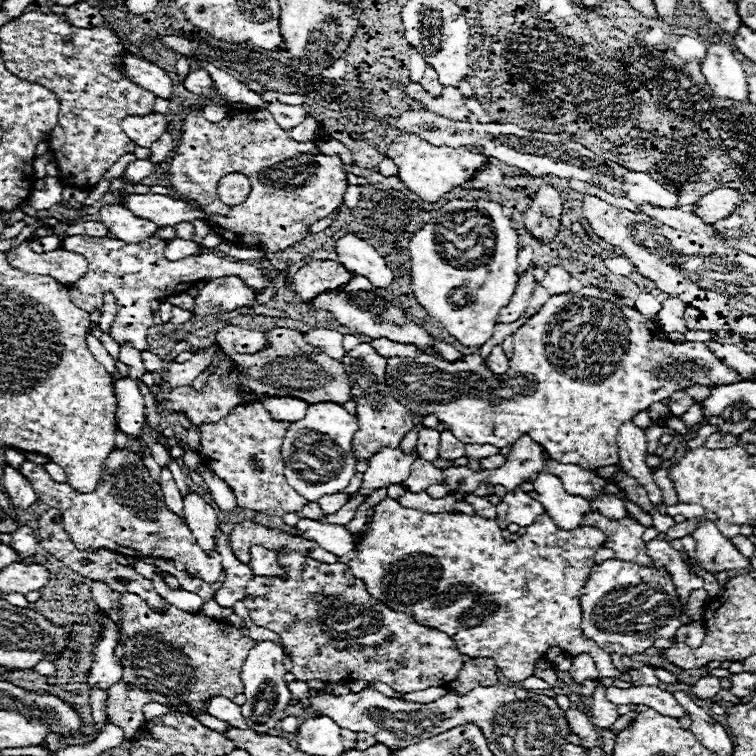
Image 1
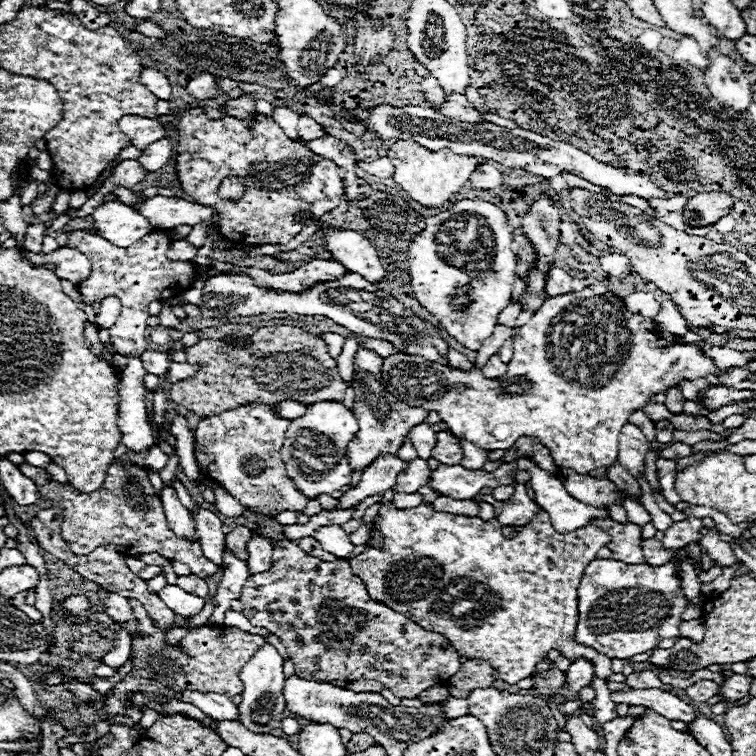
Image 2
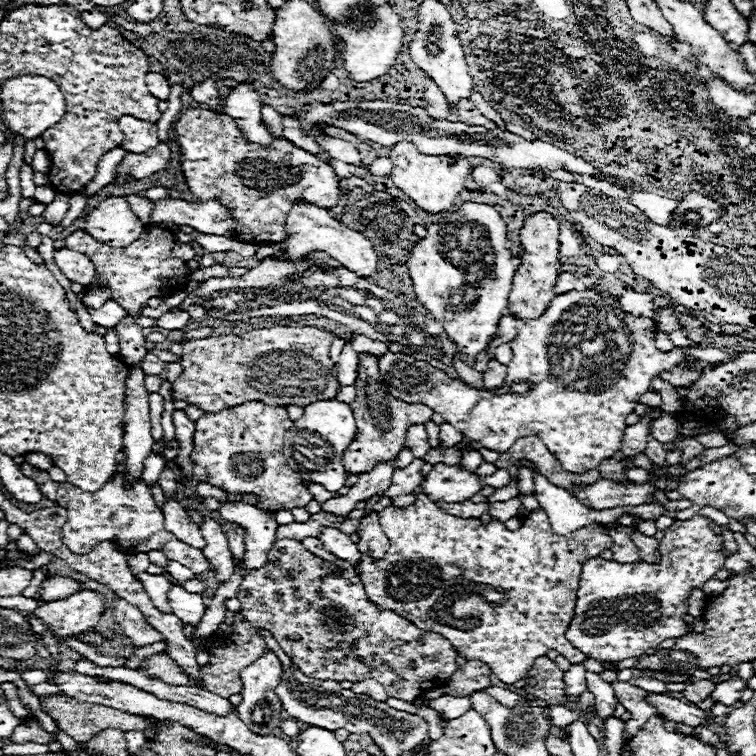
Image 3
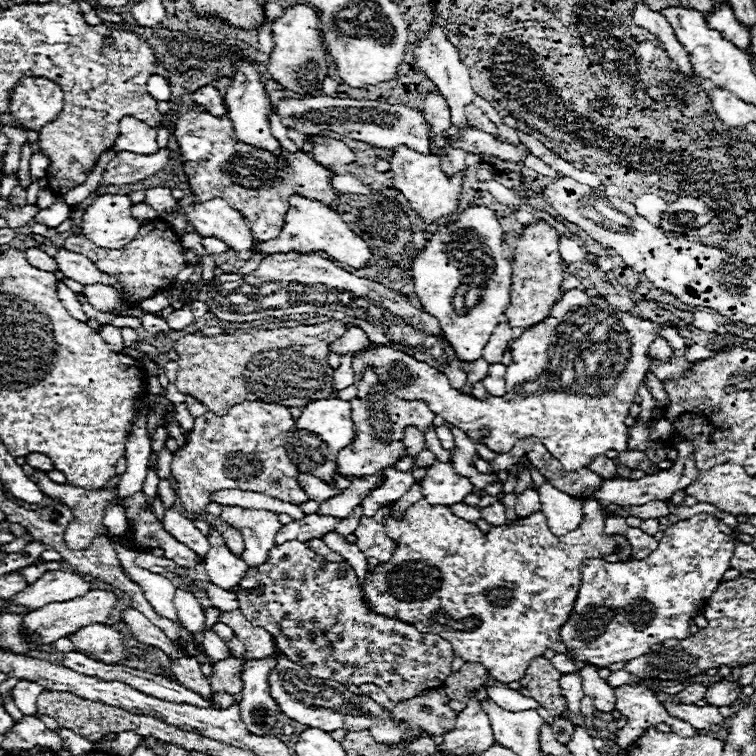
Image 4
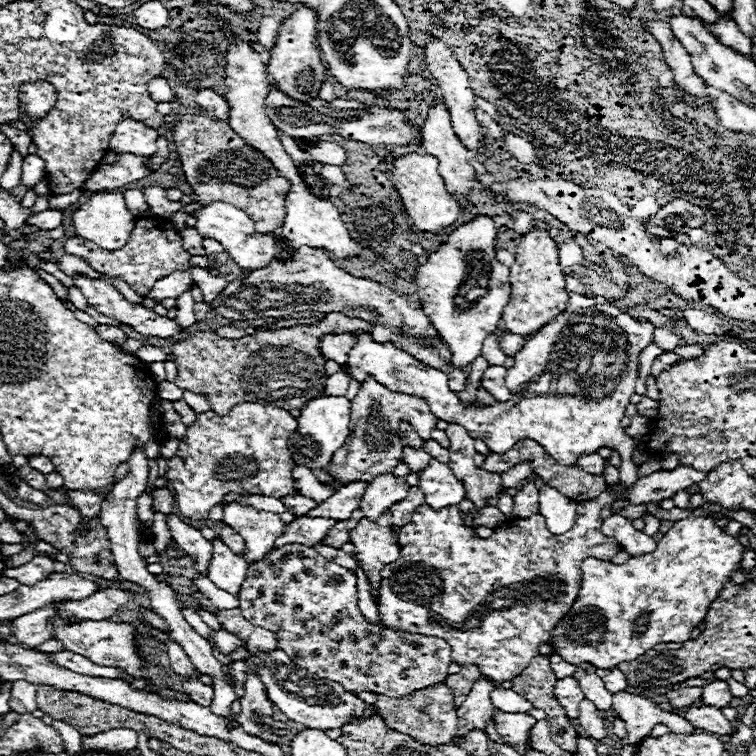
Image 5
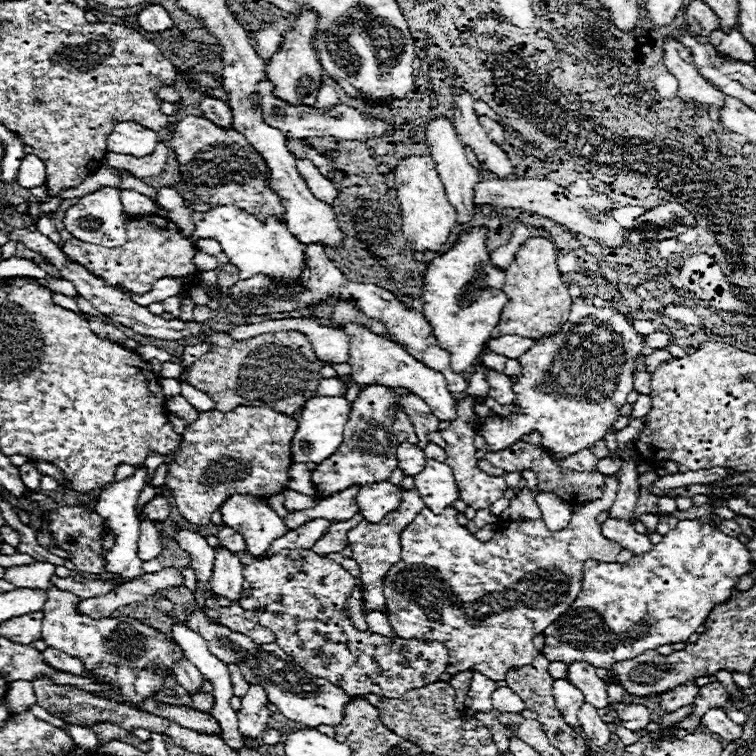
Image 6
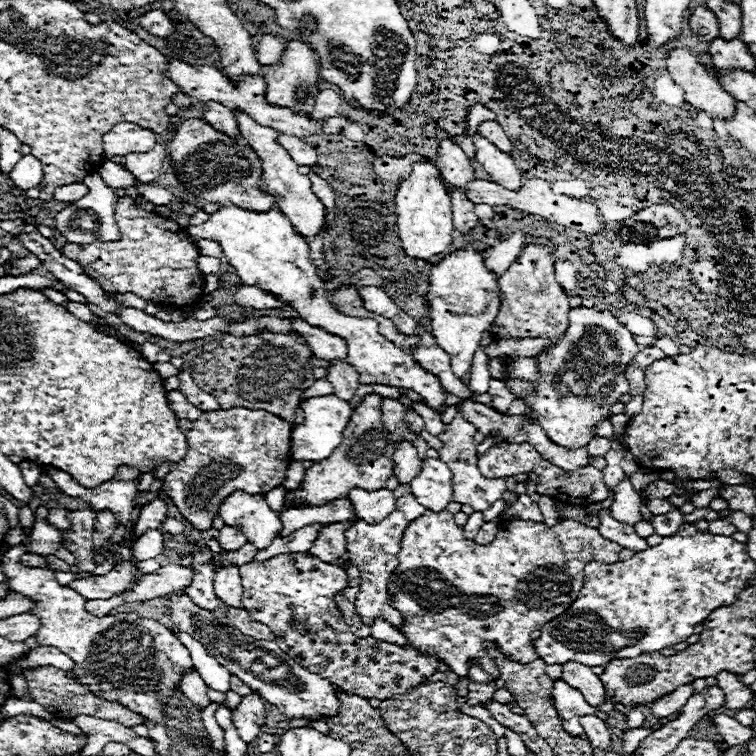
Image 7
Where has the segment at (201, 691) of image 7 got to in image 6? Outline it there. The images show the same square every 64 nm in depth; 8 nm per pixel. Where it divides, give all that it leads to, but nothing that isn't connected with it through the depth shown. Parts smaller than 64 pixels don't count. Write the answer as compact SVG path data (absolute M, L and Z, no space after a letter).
M182 658L180 662L174 664L174 674L176 674L176 680L180 682L180 686L182 686L188 694L192 694L194 690L202 688L202 680L204 680L204 678L202 678L202 674L196 670L196 666L190 664L188 658Z

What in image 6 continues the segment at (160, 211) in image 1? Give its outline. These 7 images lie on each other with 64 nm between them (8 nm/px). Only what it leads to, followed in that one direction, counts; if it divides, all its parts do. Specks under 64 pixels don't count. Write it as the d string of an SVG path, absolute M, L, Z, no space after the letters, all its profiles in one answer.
M212 206L208 212L204 212L204 218L195 224L192 236L196 240L199 238L218 240L222 244L224 254L240 270L240 278L244 280L252 278L258 272L274 276L276 280L282 280L286 284L308 278L308 268L304 266L302 244L288 232L282 220L276 222L274 218L268 218L266 222L260 222L252 214L236 206Z

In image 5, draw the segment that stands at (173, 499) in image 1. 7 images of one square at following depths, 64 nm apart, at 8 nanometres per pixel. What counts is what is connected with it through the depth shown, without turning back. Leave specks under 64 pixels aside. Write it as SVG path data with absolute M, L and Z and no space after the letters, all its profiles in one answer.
M166 514L166 524L172 534L172 540L184 548L184 552L196 562L198 572L206 574L208 562L212 558L212 544L200 534L198 528L184 524L176 514Z

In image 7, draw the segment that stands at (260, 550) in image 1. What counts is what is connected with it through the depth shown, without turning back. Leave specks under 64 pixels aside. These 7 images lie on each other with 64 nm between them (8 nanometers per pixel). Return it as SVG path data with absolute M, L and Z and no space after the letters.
M234 492L220 504L218 516L228 526L240 528L248 542L252 542L258 550L272 544L282 530L280 516L266 504L262 494L254 496L246 492Z

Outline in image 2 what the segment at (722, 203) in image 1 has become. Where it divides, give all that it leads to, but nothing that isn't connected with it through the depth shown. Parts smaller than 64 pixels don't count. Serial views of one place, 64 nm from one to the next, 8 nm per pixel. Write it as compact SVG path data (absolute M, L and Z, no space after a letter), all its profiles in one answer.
M702 192L690 198L684 208L684 216L694 226L708 226L730 214L734 198L728 192Z

